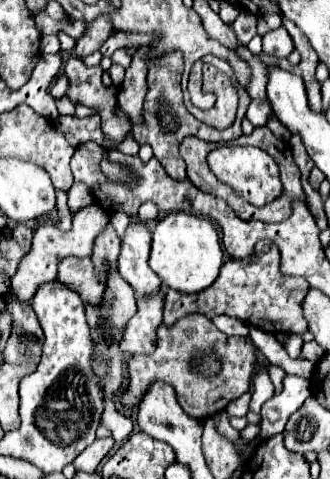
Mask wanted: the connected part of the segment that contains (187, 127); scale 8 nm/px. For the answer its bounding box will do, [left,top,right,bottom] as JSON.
[132,53,208,179]

